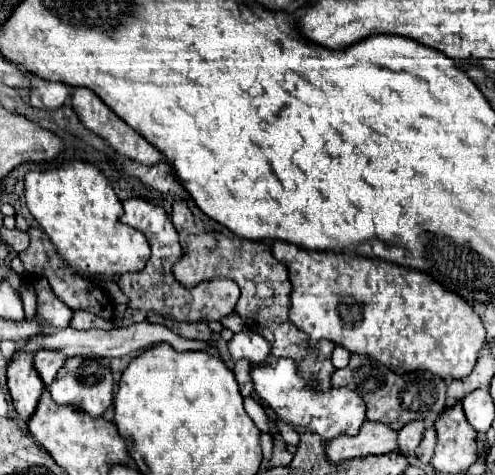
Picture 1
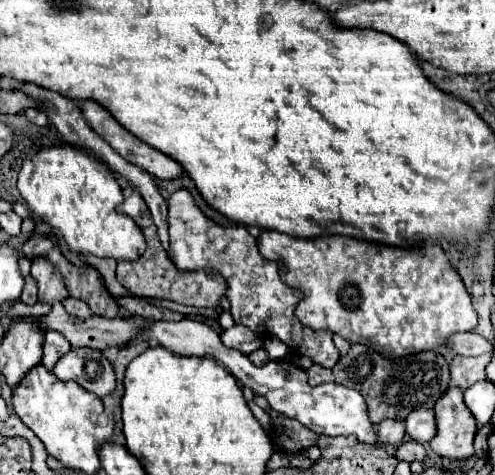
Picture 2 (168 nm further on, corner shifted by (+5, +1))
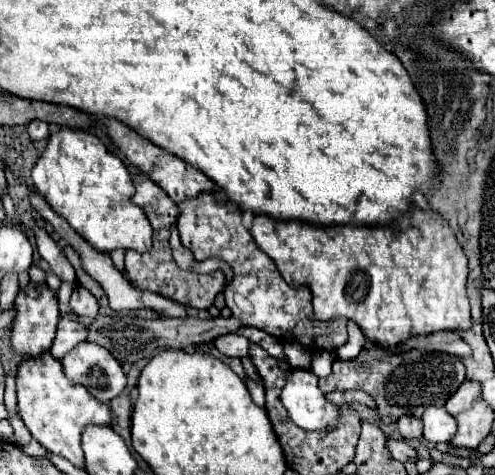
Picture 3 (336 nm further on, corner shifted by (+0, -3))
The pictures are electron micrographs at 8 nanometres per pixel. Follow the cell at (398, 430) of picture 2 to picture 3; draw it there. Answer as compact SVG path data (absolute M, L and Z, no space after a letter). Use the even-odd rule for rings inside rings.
M401 417L397 421L397 427L399 427L399 433L403 439L419 439L423 437L423 425L421 425L421 419L417 417Z

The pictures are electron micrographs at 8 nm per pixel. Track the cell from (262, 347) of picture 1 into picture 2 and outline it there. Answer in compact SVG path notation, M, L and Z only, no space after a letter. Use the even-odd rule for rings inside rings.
M234 325L226 331L220 333L222 337L222 343L230 349L238 349L240 353L244 355L250 355L252 351L260 349L262 347L262 337L258 337L254 331L250 331L248 327L240 327L240 325Z

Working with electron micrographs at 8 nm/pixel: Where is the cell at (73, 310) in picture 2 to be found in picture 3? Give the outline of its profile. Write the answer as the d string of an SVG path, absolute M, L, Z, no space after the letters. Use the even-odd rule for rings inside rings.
M75 287L71 293L71 301L69 307L73 309L73 313L77 313L79 317L97 317L97 299L83 287Z

